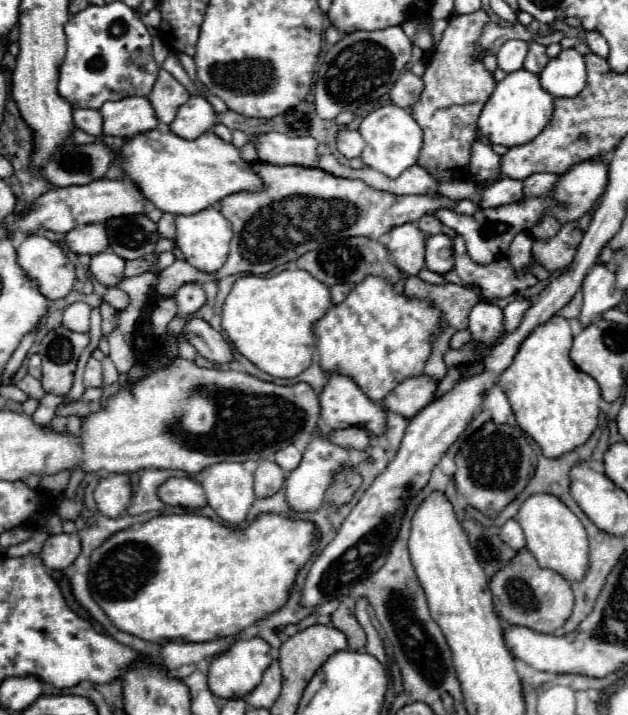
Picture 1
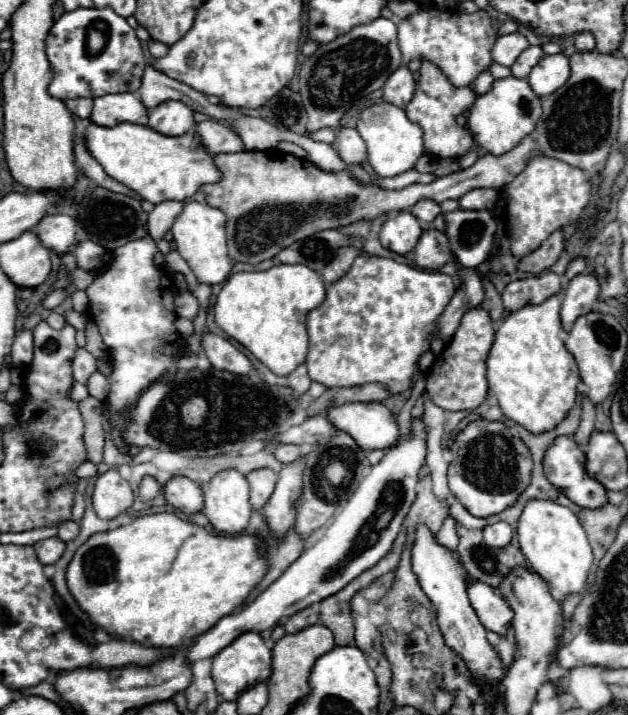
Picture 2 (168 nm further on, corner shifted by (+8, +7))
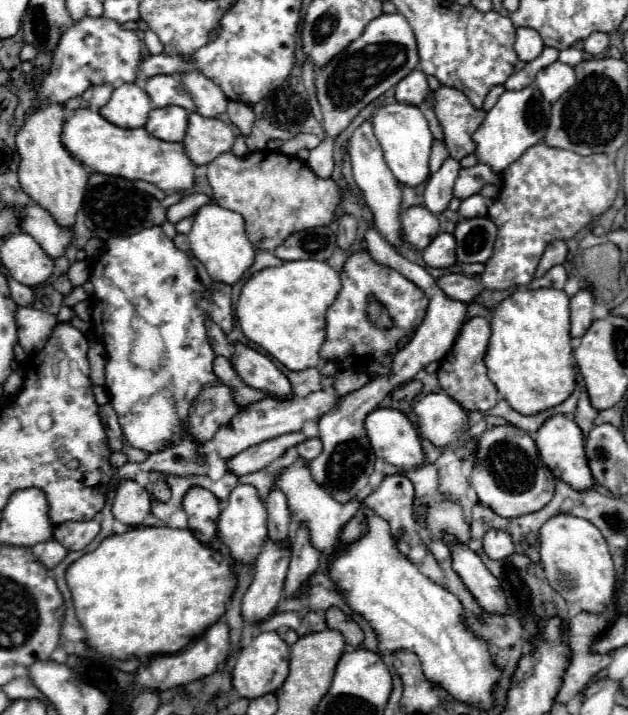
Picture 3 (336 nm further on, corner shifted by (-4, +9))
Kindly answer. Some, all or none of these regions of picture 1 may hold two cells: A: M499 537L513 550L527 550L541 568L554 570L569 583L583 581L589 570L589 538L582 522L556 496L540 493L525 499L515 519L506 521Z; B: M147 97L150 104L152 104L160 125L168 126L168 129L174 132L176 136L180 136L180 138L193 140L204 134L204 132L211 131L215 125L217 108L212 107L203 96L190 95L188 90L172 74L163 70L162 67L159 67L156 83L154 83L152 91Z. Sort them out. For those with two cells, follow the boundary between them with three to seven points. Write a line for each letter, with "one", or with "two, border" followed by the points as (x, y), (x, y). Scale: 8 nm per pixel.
A: two, border (516, 519), (525, 539), (525, 549)
B: two, border (191, 95), (175, 112), (168, 126)

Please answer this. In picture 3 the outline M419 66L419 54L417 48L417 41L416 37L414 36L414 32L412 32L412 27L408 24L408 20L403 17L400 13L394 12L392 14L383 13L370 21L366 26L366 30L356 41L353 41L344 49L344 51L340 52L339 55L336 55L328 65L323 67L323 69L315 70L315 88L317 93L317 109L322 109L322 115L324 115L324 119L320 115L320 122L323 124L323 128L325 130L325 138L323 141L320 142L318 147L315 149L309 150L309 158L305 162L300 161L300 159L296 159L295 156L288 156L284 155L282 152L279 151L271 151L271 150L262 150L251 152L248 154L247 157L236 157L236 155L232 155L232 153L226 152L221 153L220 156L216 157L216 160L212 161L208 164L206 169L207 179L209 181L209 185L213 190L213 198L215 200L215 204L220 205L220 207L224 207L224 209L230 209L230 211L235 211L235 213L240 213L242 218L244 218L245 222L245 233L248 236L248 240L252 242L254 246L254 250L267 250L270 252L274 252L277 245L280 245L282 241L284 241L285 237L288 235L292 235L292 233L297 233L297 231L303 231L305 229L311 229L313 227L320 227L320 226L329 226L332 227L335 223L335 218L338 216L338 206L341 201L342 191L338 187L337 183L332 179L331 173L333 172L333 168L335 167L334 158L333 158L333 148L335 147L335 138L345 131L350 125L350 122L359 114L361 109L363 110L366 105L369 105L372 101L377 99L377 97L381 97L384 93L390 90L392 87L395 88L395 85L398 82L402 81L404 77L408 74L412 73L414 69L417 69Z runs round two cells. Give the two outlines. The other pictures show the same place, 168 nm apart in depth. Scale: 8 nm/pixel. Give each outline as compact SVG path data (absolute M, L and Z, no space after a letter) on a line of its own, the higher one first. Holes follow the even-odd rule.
M394 12L392 14L383 13L370 21L366 26L366 30L356 41L353 41L336 55L328 65L323 67L323 69L315 70L315 88L317 93L317 109L322 109L322 115L320 115L320 122L323 124L325 130L325 138L320 142L318 147L309 150L309 158L306 160L306 165L317 177L322 179L331 178L331 173L335 167L333 158L333 148L335 147L335 138L345 131L350 125L350 122L359 114L361 109L363 110L366 105L369 105L372 101L381 97L384 93L390 90L398 82L402 81L404 77L412 73L414 69L419 66L419 54L417 48L416 37L414 32L412 32L412 27L408 24L408 20L403 17L400 13Z
M279 151L251 152L247 157L221 153L206 169L215 204L240 213L245 222L245 233L254 250L274 252L285 237L335 223L342 191L331 178L317 177L306 162Z

